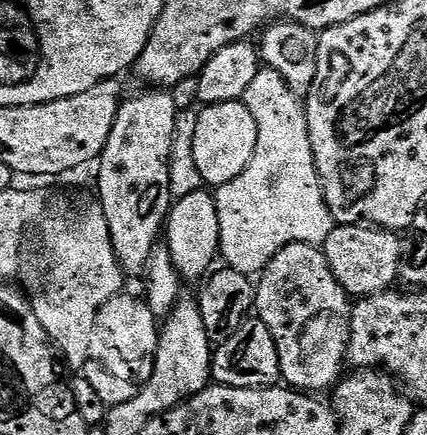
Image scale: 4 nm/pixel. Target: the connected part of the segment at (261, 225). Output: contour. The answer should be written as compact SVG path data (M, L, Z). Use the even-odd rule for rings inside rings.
M266 66L258 71L256 78L252 78L252 86L248 86L241 101L248 106L252 118L256 118L256 154L240 176L217 189L214 200L219 212L220 256L225 267L254 278L265 270L268 262L284 246L325 245L328 234L336 225L322 193L322 180L316 170L308 134L306 109L300 97L285 84L276 70Z

